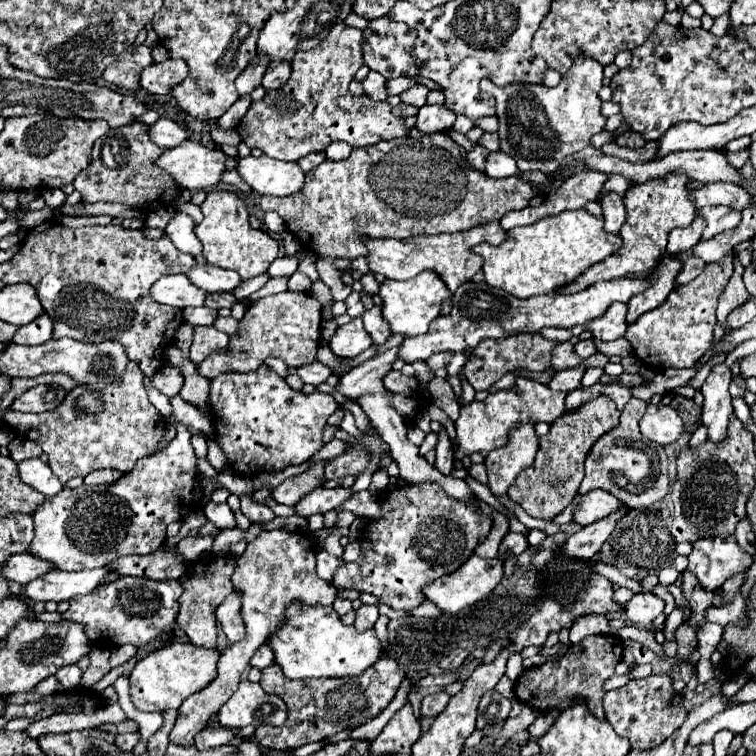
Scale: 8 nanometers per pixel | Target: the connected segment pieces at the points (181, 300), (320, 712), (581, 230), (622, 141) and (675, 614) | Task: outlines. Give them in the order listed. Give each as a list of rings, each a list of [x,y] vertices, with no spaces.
[[[166,275],[150,287],[150,297],[154,301],[172,305],[178,309],[186,309],[192,305],[204,305],[206,295],[208,295],[206,291],[198,289],[182,275]]]
[[[384,653],[374,663],[374,667],[364,673],[364,677],[344,677],[342,681],[334,681],[334,679],[290,681],[282,673],[282,669],[276,663],[272,663],[266,669],[262,669],[260,685],[266,693],[274,693],[286,701],[288,717],[286,723],[278,727],[266,727],[266,725],[256,727],[254,741],[266,749],[286,751],[286,749],[302,747],[306,743],[322,741],[338,731],[344,731],[346,727],[354,729],[374,719],[388,707],[404,677],[406,677],[404,669],[388,653]]]
[[[576,209],[554,217],[544,217],[542,221],[526,227],[514,227],[506,231],[504,243],[480,243],[472,251],[484,259],[484,281],[490,287],[500,287],[520,299],[526,299],[564,287],[582,271],[618,251],[620,245],[620,235],[612,235],[602,229],[602,217],[590,215],[586,209]]]
[[[622,133],[618,139],[616,139],[618,145],[624,145],[624,147],[630,147],[630,149],[638,149],[642,147],[646,141],[638,135],[638,133]]]
[[[674,609],[670,615],[668,615],[668,619],[666,619],[666,623],[664,623],[664,637],[666,639],[674,639],[674,631],[680,627],[684,623],[684,611],[682,609]]]

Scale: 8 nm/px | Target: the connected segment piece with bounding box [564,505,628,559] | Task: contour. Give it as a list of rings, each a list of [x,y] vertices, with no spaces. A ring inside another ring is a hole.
[[[622,505],[622,509],[618,509],[618,513],[612,513],[610,517],[604,517],[602,521],[596,521],[592,525],[586,525],[580,531],[576,531],[564,543],[566,555],[578,557],[578,559],[592,559],[600,551],[600,547],[606,543],[610,533],[614,531],[618,519],[624,517],[626,513],[628,513],[628,505]]]

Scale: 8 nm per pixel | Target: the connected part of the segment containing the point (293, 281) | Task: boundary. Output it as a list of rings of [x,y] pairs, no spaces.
[[[298,271],[291,275],[288,281],[289,291],[308,292],[310,291],[311,286],[312,281],[310,281],[305,274]]]

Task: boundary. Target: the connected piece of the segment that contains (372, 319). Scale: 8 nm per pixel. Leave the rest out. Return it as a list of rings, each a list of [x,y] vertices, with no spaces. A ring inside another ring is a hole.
[[[380,307],[368,309],[368,311],[364,311],[362,319],[364,319],[364,327],[366,327],[366,331],[370,333],[372,341],[374,341],[376,345],[384,345],[386,339],[388,339],[392,333],[390,333],[390,325],[386,325],[386,321],[384,321],[384,317],[382,317],[382,309],[380,309]]]

